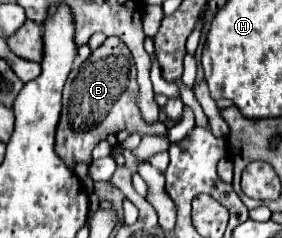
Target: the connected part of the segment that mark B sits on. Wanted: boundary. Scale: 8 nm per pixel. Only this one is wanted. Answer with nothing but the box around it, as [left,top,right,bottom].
[57,36,167,168]

